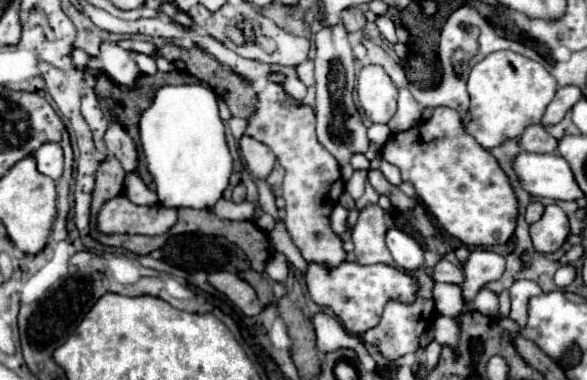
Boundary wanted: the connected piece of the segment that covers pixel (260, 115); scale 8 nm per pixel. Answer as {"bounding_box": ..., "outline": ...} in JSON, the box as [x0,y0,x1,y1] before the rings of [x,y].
{"bounding_box":[247,83,345,267],"outline":[[[267,83],[267,87],[261,93],[257,93],[255,113],[249,117],[247,123],[247,135],[271,147],[277,161],[285,169],[282,191],[291,192],[291,209],[287,207],[285,227],[293,243],[301,251],[303,259],[307,263],[315,261],[325,263],[329,267],[343,263],[345,261],[343,241],[337,233],[333,233],[329,217],[333,207],[337,205],[337,199],[345,191],[345,179],[341,175],[341,167],[335,161],[335,157],[331,157],[315,137],[313,107],[299,101],[291,101],[291,97],[283,93],[281,85]]]}

